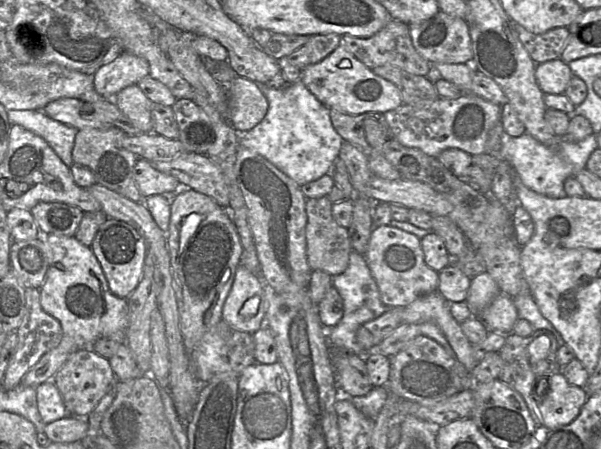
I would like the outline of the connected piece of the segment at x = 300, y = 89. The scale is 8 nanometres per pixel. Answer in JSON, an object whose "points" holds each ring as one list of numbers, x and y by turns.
{"points":[[300,78,280,89,262,83,257,83,257,86,267,98,268,111,259,124,240,136,239,145,267,159,299,187,329,174,343,142,332,125,330,109,310,92]]}

